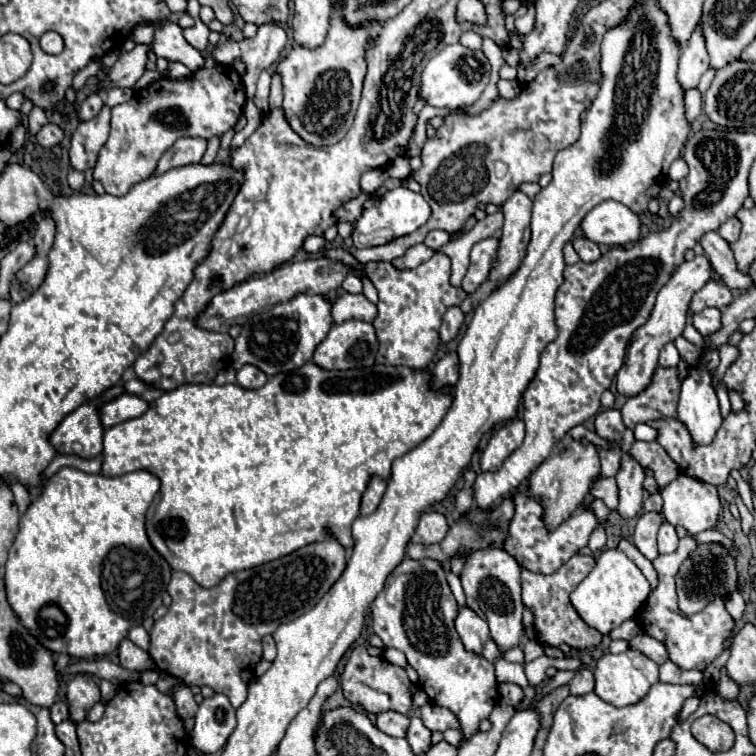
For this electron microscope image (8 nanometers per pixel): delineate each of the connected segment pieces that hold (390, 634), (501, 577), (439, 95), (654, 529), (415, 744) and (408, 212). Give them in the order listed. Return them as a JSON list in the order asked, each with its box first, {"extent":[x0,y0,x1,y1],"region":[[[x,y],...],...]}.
[{"extent":[370,558,498,738],"region":[[[404,558],[392,570],[392,574],[386,580],[384,590],[376,596],[376,600],[370,606],[372,630],[382,638],[384,646],[396,648],[406,654],[408,664],[418,672],[418,682],[420,682],[422,690],[430,696],[430,700],[436,706],[452,710],[462,724],[464,736],[470,738],[472,734],[478,732],[480,720],[488,718],[498,702],[498,680],[496,680],[494,664],[474,652],[468,652],[464,648],[462,640],[458,638],[458,634],[454,630],[454,620],[452,620],[452,618],[456,618],[456,608],[458,608],[458,604],[450,592],[450,586],[448,586],[446,576],[440,568],[440,562],[430,560],[430,558],[424,558],[424,560]]]},{"extent":[460,546,524,648],"region":[[[488,546],[470,552],[466,564],[460,572],[460,582],[466,594],[466,606],[472,608],[478,616],[482,616],[490,626],[490,636],[498,644],[498,648],[512,648],[522,642],[522,612],[524,604],[520,598],[522,582],[520,582],[520,566],[518,562],[498,546]]]},{"extent":[418,44,490,108],"region":[[[452,44],[428,60],[422,72],[418,96],[426,100],[426,104],[436,108],[460,108],[474,104],[488,86],[488,80],[490,80],[490,64],[482,54],[482,50],[470,50],[464,48],[462,44]]]},{"extent":[634,512,662,560],"region":[[[644,512],[640,518],[638,518],[638,524],[636,524],[636,530],[634,530],[634,544],[636,548],[648,558],[648,560],[654,560],[658,558],[658,548],[656,548],[656,534],[658,534],[658,528],[662,524],[662,516],[658,512]]]},{"extent":[406,716,430,754],"region":[[[418,716],[410,718],[410,726],[406,732],[406,740],[410,744],[410,748],[414,750],[414,754],[418,752],[426,752],[430,748],[430,730],[422,724],[422,720]]]},{"extent":[352,186,432,246],"region":[[[402,186],[394,188],[394,190],[386,192],[372,208],[366,208],[362,212],[362,216],[354,224],[352,242],[354,242],[354,246],[382,246],[382,244],[388,244],[394,238],[416,232],[422,224],[428,222],[430,212],[432,210],[430,210],[428,202],[420,194],[416,194],[408,188],[402,188]]]}]

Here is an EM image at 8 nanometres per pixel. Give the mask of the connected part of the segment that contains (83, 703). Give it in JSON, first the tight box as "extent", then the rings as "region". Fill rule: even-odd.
{"extent":[66,674,100,722],"region":[[[76,674],[68,682],[66,700],[70,704],[70,718],[82,722],[86,712],[100,700],[100,688],[90,674]]]}

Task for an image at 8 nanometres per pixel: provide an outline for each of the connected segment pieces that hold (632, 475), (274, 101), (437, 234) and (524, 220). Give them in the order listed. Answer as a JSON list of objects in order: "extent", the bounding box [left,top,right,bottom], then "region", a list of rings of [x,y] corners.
[{"extent":[616,429,646,518],"region":[[[626,429],[622,436],[622,464],[620,464],[620,472],[616,474],[616,482],[618,482],[618,490],[620,490],[620,504],[618,504],[618,512],[624,518],[634,518],[642,512],[642,496],[644,496],[644,488],[642,482],[646,478],[644,468],[630,456],[630,446],[634,444],[633,430]]]},{"extent":[270,74,282,110],"region":[[[272,74],[272,90],[270,90],[270,110],[278,108],[282,104],[282,88],[280,88],[280,76]]]},{"extent":[424,230,450,250],"region":[[[432,230],[432,232],[428,232],[428,236],[424,240],[424,244],[432,250],[438,250],[440,246],[444,246],[448,242],[450,242],[450,234],[444,232],[444,230]]]},{"extent":[490,190,532,284],"region":[[[520,190],[514,192],[502,206],[504,228],[500,238],[500,250],[490,272],[490,278],[500,284],[508,276],[512,276],[512,272],[516,272],[520,260],[524,258],[528,236],[530,236],[528,232],[530,212],[532,212],[532,200]]]}]

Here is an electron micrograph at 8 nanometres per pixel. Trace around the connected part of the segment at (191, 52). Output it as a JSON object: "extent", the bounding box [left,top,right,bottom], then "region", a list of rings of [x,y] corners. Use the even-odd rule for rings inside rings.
{"extent":[150,20,204,72],"region":[[[166,20],[166,22],[158,22],[154,26],[156,26],[156,32],[154,32],[154,38],[152,38],[150,46],[152,46],[152,52],[156,56],[166,58],[170,62],[182,62],[192,72],[196,68],[204,66],[202,54],[184,40],[182,28],[176,22]]]}

